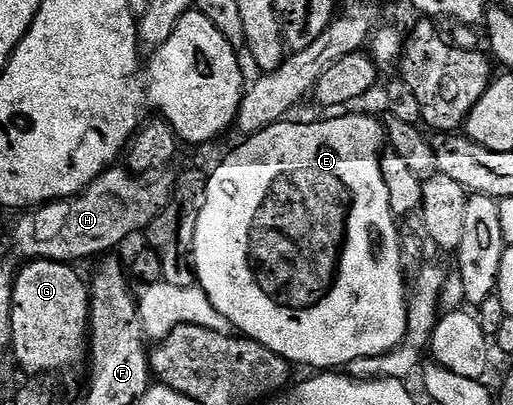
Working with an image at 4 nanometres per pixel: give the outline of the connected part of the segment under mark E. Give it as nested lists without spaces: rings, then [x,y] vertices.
[[[341,115],[338,119],[325,119],[322,123],[289,123],[290,121],[282,121],[273,123],[266,127],[264,131],[258,131],[256,135],[248,136],[244,140],[242,147],[237,147],[217,168],[214,169],[213,175],[207,178],[207,193],[203,201],[203,209],[199,209],[199,225],[195,225],[195,241],[193,242],[193,270],[195,272],[196,282],[207,293],[207,297],[211,301],[211,305],[215,305],[215,309],[219,309],[221,316],[227,320],[230,328],[236,329],[244,338],[253,339],[259,345],[263,345],[267,349],[271,349],[275,353],[279,353],[283,358],[288,359],[290,364],[297,365],[302,363],[305,367],[317,367],[313,369],[345,369],[349,364],[359,361],[360,359],[370,359],[371,357],[379,357],[385,355],[389,351],[394,351],[405,342],[406,334],[409,330],[409,308],[407,306],[407,287],[405,291],[405,271],[401,268],[403,264],[403,256],[401,246],[399,245],[399,237],[397,236],[398,220],[395,218],[391,209],[391,201],[387,197],[387,185],[383,185],[383,173],[381,172],[381,152],[383,144],[386,142],[386,135],[382,128],[382,124],[372,119],[369,115]]]

